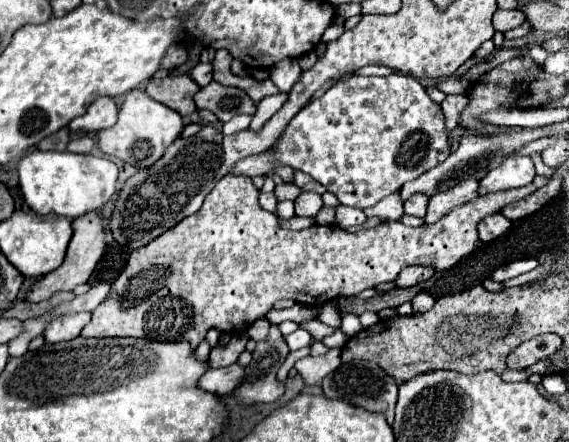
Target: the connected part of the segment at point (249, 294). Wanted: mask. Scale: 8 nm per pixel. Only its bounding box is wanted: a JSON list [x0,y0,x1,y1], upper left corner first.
[82,175,548,349]

